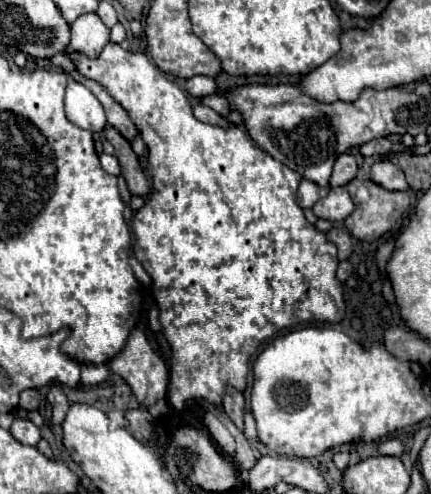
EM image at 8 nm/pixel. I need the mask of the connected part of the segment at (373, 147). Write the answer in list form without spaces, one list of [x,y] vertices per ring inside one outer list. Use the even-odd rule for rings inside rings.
[[[381,137],[381,139],[373,139],[373,141],[365,143],[359,151],[361,151],[363,157],[375,157],[375,155],[383,157],[383,155],[389,153],[389,149],[391,149],[391,141],[385,139],[385,137]]]

